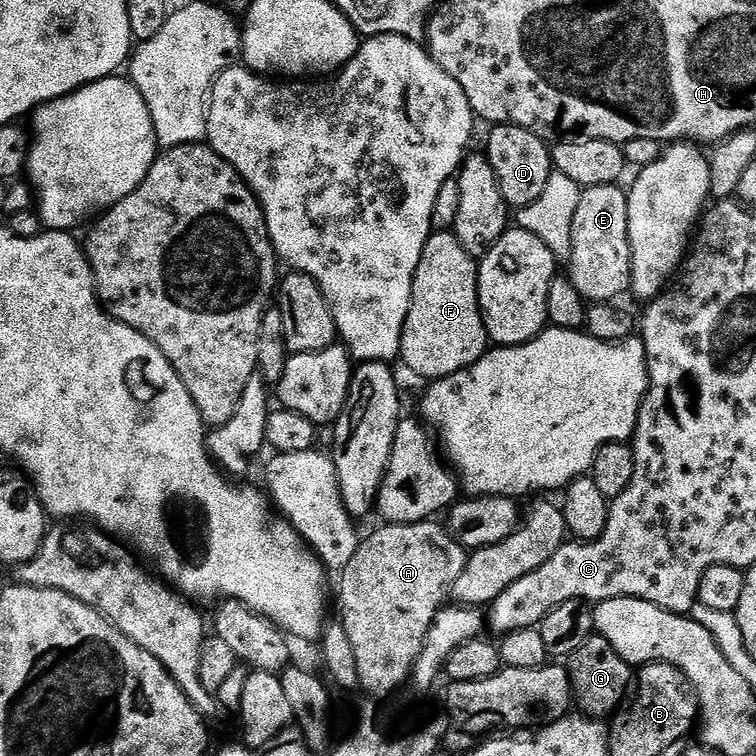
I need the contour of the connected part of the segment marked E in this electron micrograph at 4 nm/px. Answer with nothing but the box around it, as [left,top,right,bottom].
[570,184,632,302]

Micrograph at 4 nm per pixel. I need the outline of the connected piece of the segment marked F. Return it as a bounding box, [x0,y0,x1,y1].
[400,231,490,382]

